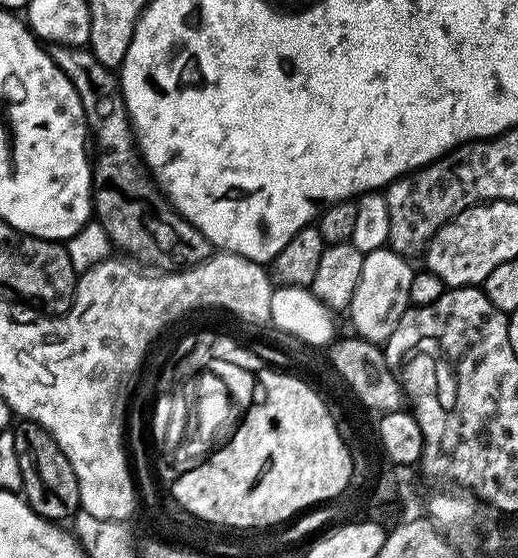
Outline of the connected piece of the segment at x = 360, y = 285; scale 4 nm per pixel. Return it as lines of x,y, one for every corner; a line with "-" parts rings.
389,248
373,250
362,256
360,281
356,283
356,292
352,292
352,304
348,311
350,322
354,325
353,333
357,337
385,344
392,332
396,332
404,312
411,307
410,293
416,270
410,265
411,259

